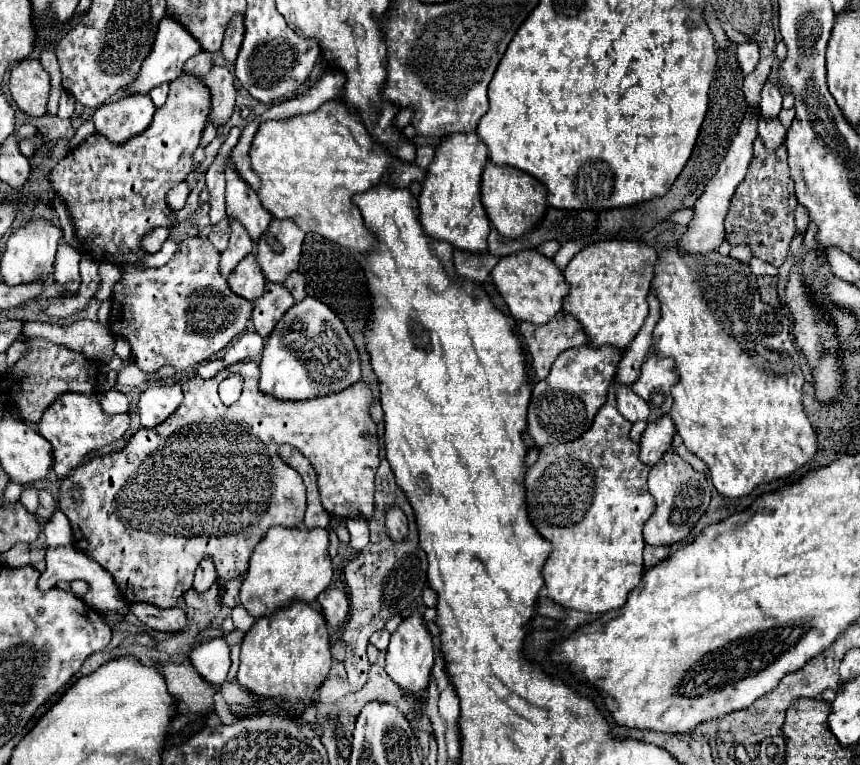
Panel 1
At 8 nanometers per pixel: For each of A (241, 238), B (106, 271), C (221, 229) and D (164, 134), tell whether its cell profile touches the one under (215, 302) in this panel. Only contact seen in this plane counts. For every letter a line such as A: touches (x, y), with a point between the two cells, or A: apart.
A: touches (219, 268)
B: touches (116, 283)
C: touches (213, 245)
D: touches (128, 263)

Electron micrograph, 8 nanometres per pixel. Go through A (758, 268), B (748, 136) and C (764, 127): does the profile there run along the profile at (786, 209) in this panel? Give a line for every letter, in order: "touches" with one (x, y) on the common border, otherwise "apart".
A: touches (765, 261)
B: touches (737, 186)
C: touches (764, 143)

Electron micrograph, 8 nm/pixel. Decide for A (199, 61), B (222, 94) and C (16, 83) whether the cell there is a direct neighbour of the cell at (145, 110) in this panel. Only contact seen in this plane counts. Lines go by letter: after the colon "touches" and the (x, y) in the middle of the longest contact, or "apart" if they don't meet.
A: apart
B: apart
C: apart

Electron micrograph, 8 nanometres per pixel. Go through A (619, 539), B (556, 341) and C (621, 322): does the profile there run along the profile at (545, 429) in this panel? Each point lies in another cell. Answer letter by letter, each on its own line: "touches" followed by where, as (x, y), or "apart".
A: touches (584, 431)
B: touches (556, 359)
C: touches (604, 345)

